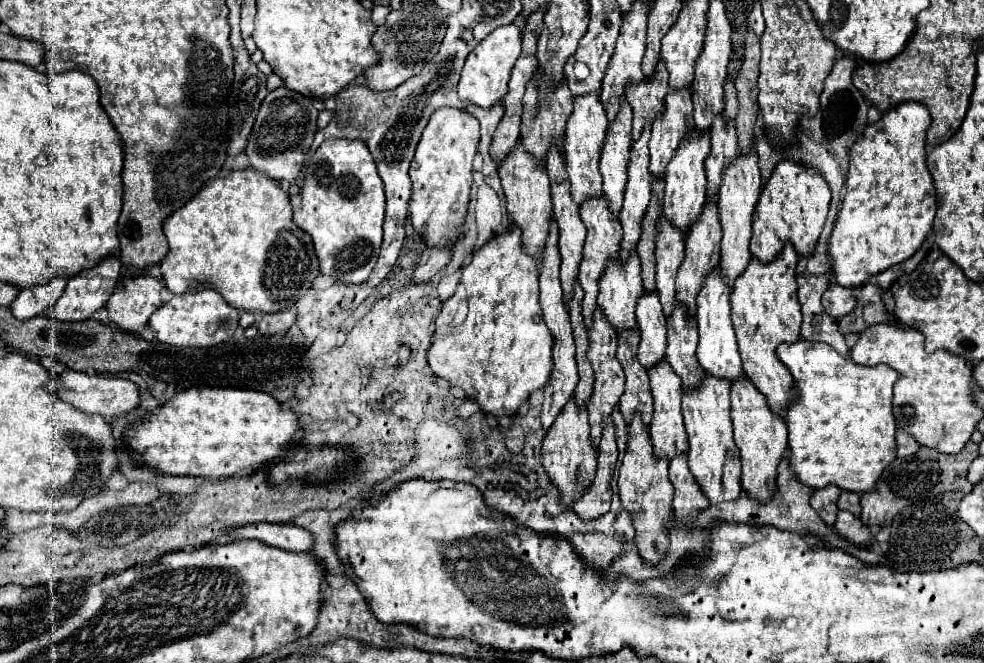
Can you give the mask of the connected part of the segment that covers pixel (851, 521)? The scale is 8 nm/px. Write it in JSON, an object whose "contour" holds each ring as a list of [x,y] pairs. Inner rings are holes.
{"contour":[[[840,510],[840,512],[838,512],[838,518],[836,518],[834,528],[836,528],[836,532],[838,532],[842,538],[854,542],[856,546],[868,544],[868,542],[874,538],[872,532],[870,532],[870,528],[864,526],[860,518],[856,518],[854,514],[850,514],[850,512],[846,512],[846,510]]]}

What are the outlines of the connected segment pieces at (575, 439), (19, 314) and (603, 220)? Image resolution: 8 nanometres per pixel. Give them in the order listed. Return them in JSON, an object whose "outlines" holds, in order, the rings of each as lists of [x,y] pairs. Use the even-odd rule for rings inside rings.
{"outlines":[[[[574,400],[564,406],[562,414],[556,418],[542,446],[542,466],[550,478],[550,482],[560,490],[560,504],[564,510],[572,510],[574,502],[592,486],[592,478],[596,474],[596,450],[590,444],[590,428],[586,418],[586,406],[578,408]]],[[[56,276],[42,286],[24,288],[18,292],[16,300],[10,304],[10,310],[18,320],[28,320],[32,316],[44,314],[62,296],[64,288],[66,288],[66,278],[62,276]]],[[[594,198],[594,200],[588,200],[580,206],[580,216],[582,216],[582,222],[586,224],[588,228],[588,234],[586,234],[586,242],[584,242],[584,258],[580,262],[580,272],[578,272],[578,282],[584,290],[584,300],[582,300],[582,316],[584,316],[584,324],[586,324],[586,330],[590,330],[592,326],[592,314],[594,310],[598,308],[596,304],[596,296],[598,296],[598,280],[602,278],[604,274],[604,266],[608,260],[616,260],[618,254],[620,254],[620,238],[622,238],[622,226],[620,222],[612,220],[612,214],[608,210],[608,204],[606,204],[606,198]]]]}

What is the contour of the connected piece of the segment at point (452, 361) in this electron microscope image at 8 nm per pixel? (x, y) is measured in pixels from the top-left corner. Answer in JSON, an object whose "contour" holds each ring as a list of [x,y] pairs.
{"contour":[[[512,228],[478,248],[472,262],[464,266],[462,280],[454,296],[442,304],[436,318],[436,330],[428,350],[428,364],[436,376],[462,388],[466,398],[476,400],[484,414],[498,420],[502,416],[516,416],[518,408],[530,398],[530,394],[546,386],[552,372],[550,350],[552,334],[548,326],[544,326],[538,302],[538,262],[524,254],[522,232]]]}

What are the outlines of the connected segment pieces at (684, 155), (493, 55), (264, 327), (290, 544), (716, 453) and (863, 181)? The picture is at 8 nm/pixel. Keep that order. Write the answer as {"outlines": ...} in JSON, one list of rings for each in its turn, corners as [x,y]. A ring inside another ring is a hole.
{"outlines":[[[[692,132],[688,138],[680,144],[674,158],[666,166],[666,194],[664,194],[664,218],[672,222],[682,234],[686,236],[692,220],[696,220],[704,208],[706,202],[706,170],[704,160],[710,150],[710,136],[704,136],[702,132]]],[[[516,24],[496,28],[492,34],[488,34],[466,58],[466,64],[458,82],[458,98],[470,104],[476,104],[480,108],[492,108],[494,104],[500,104],[504,100],[504,94],[508,92],[510,72],[516,58],[520,56],[520,44],[522,44],[522,36]]],[[[288,308],[288,310],[282,310],[282,312],[276,312],[276,314],[264,314],[260,320],[258,320],[258,332],[262,336],[274,336],[274,334],[280,334],[280,332],[286,332],[288,328],[292,328],[296,322],[296,308]]],[[[252,524],[252,526],[240,526],[238,530],[230,532],[232,540],[242,538],[256,538],[268,546],[276,546],[288,552],[310,552],[314,542],[308,530],[294,526],[294,524]]],[[[706,374],[700,388],[694,388],[682,398],[684,424],[690,440],[688,450],[688,466],[692,476],[696,478],[704,496],[712,502],[736,500],[742,492],[740,486],[740,458],[738,448],[732,440],[732,420],[730,420],[730,386],[720,378],[712,378]]],[[[902,102],[898,108],[884,112],[874,124],[868,124],[850,148],[850,170],[846,180],[846,198],[838,212],[830,238],[830,256],[836,282],[846,288],[864,284],[870,276],[888,270],[910,258],[932,230],[936,216],[936,190],[926,168],[926,130],[930,112],[922,102]]]]}

